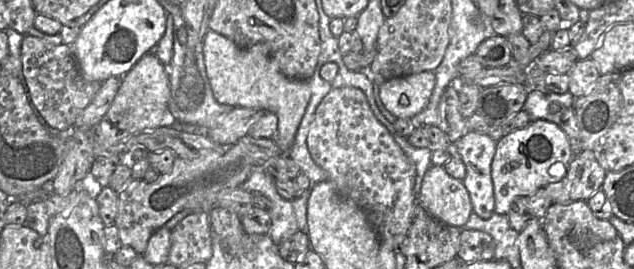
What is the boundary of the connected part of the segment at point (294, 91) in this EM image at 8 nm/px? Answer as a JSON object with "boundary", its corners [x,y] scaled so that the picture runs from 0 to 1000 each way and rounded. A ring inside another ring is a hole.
{"boundary":[[[328,112],[323,130],[320,208],[341,375],[366,398],[412,405],[435,424],[438,483],[432,517],[446,565],[456,561],[491,361],[486,301],[448,279],[420,164],[377,175],[366,149],[334,112]]]}

